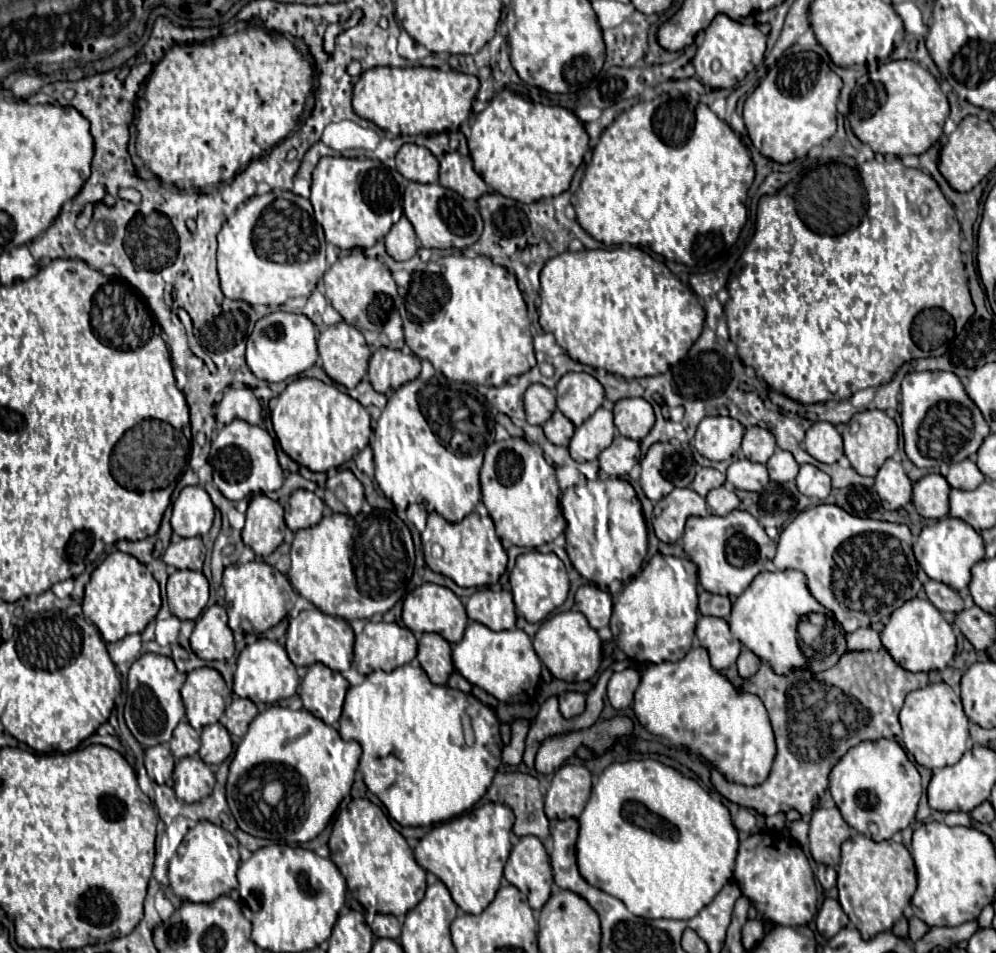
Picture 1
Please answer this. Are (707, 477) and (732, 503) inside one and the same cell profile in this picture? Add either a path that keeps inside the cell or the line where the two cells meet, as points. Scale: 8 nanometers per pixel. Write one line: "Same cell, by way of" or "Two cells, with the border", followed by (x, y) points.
Two cells, with the border (706, 498), (707, 493), (709, 493), (711, 489), (716, 489), (717, 487), (722, 487), (724, 484), (727, 484)

